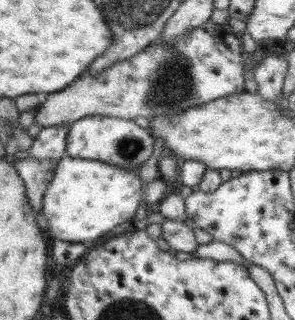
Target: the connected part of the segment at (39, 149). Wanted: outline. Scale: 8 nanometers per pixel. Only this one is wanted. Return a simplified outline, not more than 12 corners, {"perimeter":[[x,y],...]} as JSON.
{"perimeter":[[69,123],[43,127],[25,154],[57,163],[66,155]]}

